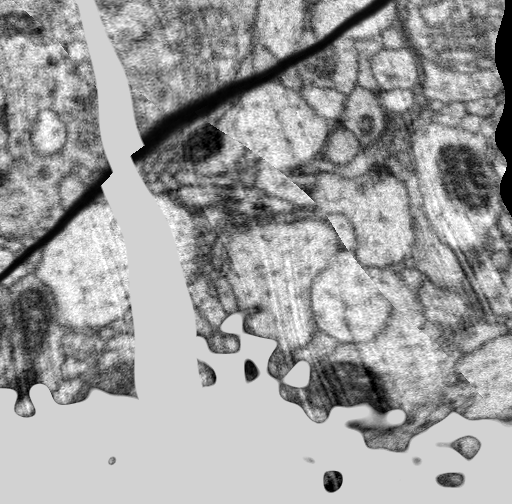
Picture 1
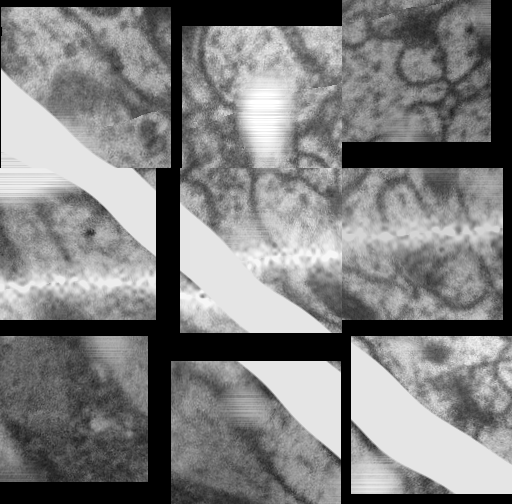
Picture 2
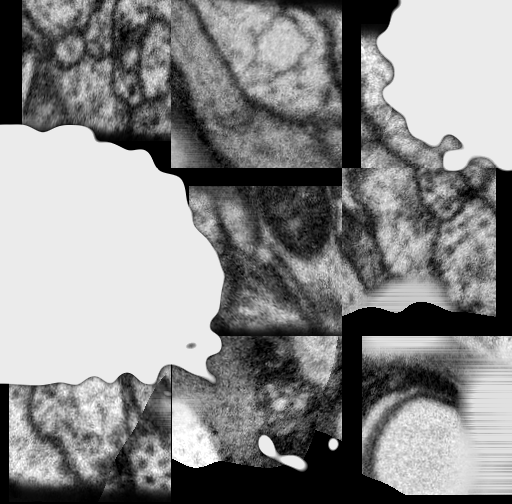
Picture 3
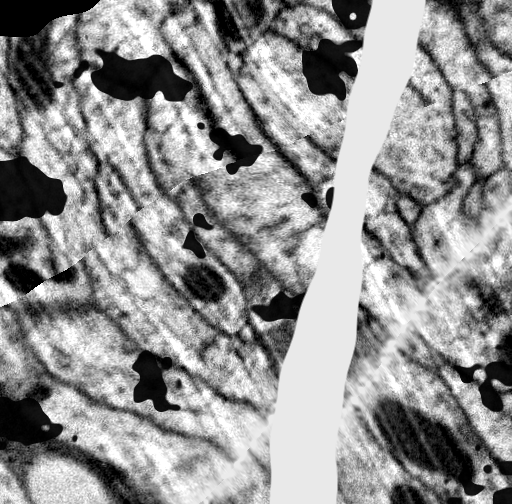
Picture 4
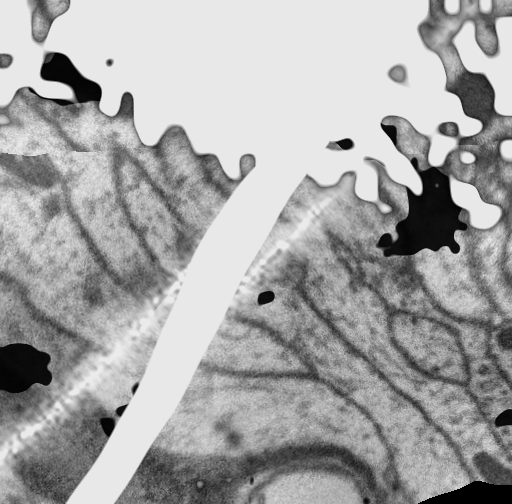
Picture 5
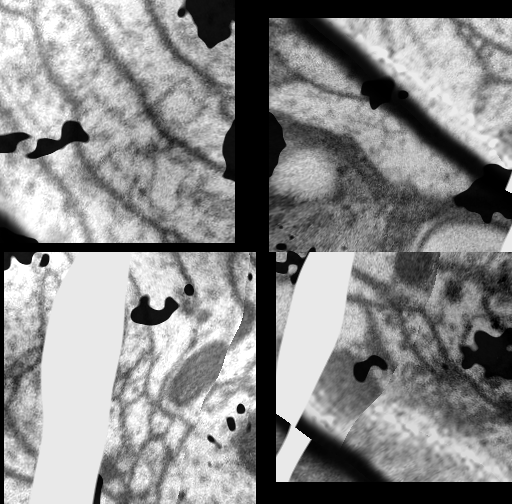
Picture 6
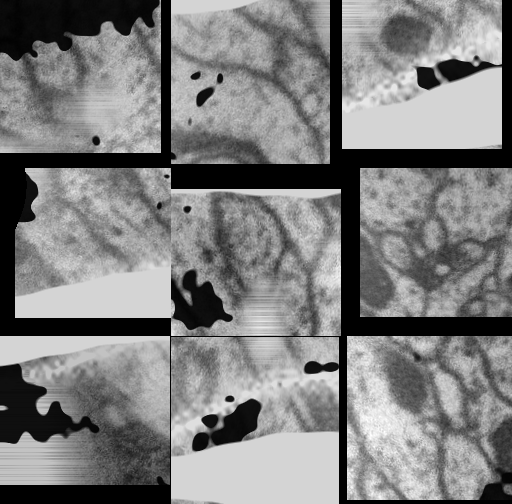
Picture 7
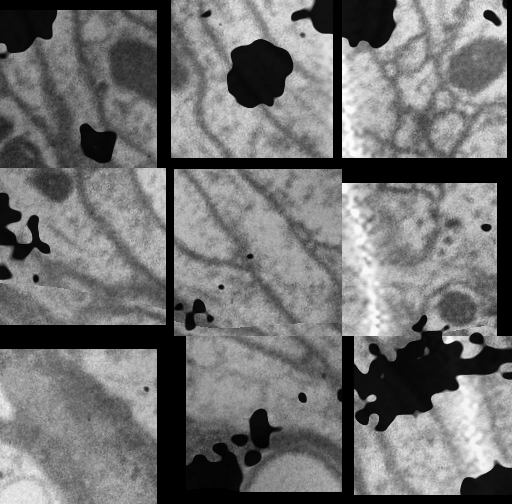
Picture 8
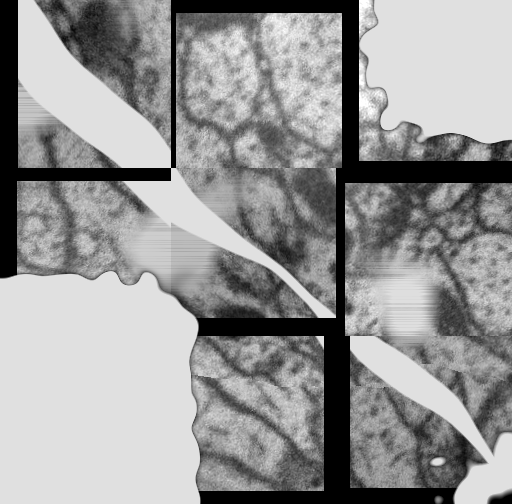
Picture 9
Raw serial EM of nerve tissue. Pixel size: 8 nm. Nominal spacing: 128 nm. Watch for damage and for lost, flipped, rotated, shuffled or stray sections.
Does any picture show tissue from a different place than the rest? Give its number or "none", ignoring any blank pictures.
1

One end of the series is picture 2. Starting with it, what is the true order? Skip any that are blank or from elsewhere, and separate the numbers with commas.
2, 3, 9, 7, 5, 8, 6, 4

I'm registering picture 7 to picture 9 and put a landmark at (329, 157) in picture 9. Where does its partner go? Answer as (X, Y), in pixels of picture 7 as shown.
(367, 227)

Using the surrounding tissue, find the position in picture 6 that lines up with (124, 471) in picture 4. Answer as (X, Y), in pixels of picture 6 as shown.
(361, 147)

